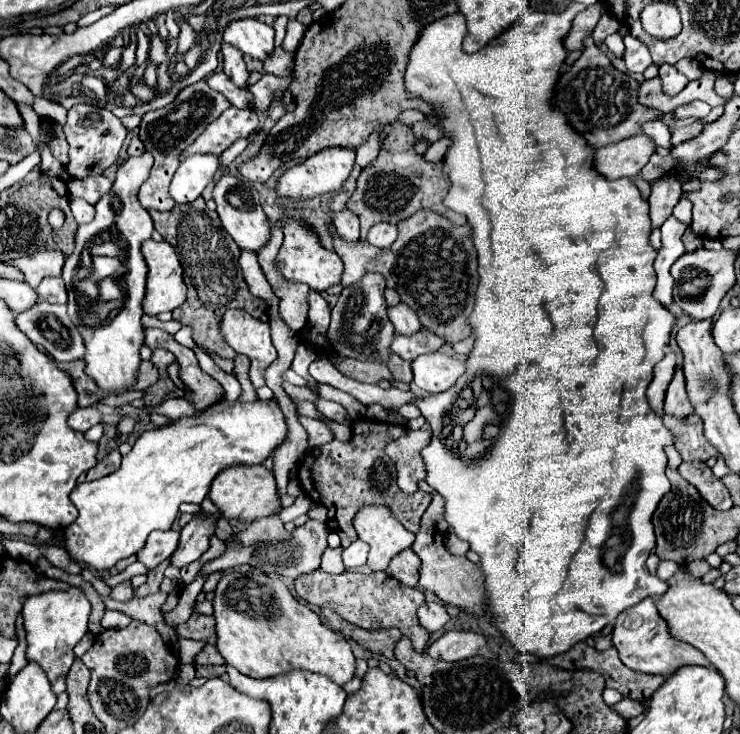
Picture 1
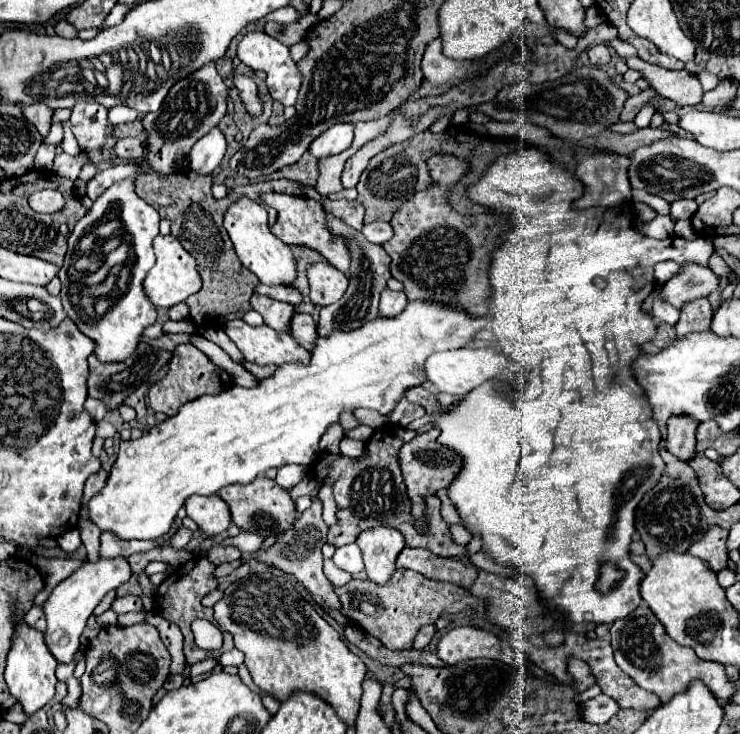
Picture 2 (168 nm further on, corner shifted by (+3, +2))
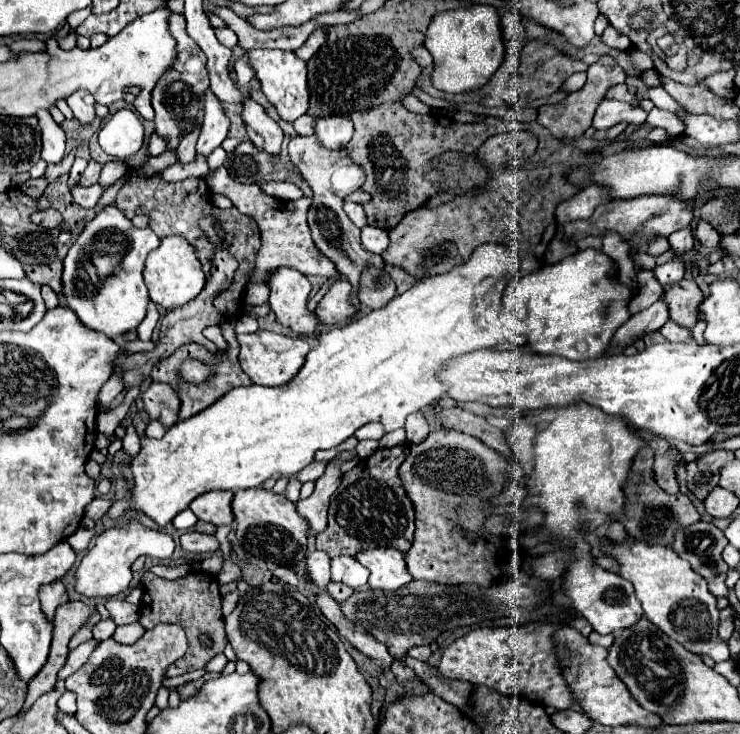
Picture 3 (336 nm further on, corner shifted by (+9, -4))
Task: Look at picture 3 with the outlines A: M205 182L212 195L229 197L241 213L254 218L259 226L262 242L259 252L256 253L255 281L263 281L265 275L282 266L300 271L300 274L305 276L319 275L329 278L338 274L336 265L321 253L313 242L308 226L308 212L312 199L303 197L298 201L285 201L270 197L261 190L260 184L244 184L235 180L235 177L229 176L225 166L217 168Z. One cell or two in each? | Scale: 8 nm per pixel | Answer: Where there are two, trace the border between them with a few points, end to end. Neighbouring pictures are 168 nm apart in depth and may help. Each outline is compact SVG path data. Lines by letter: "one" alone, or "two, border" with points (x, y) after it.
A: one

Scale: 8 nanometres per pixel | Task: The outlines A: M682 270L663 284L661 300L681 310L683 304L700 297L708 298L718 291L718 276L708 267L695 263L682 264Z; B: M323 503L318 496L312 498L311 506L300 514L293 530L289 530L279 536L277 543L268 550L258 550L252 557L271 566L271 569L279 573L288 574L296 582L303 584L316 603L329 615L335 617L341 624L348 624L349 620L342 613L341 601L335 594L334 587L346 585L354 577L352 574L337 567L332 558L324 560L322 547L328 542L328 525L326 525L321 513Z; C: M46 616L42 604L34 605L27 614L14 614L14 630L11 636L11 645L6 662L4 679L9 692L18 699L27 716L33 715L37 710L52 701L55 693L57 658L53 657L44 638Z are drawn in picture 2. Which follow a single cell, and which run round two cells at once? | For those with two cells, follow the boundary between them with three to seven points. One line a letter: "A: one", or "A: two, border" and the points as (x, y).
A: one
B: two, border (324, 560), (324, 575), (334, 586)
C: two, border (24, 614), (23, 619), (26, 622), (43, 630)

